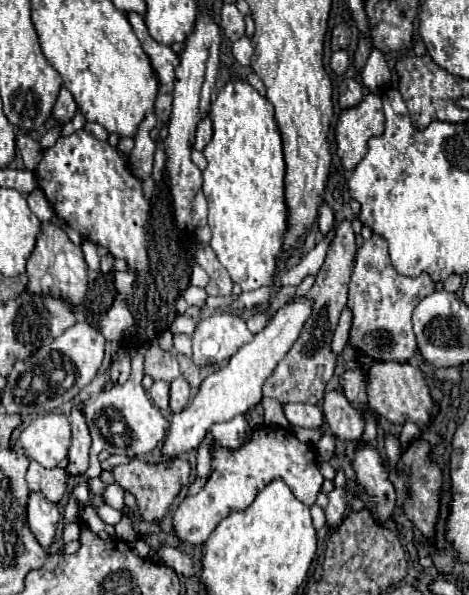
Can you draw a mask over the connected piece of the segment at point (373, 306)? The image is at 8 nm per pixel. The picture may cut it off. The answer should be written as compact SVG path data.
M372 235L356 253L356 265L350 279L348 305L352 309L350 345L360 353L372 355L382 361L408 361L416 351L416 337L412 333L412 311L426 297L434 293L432 279L422 273L416 279L396 273L390 263L386 241Z

